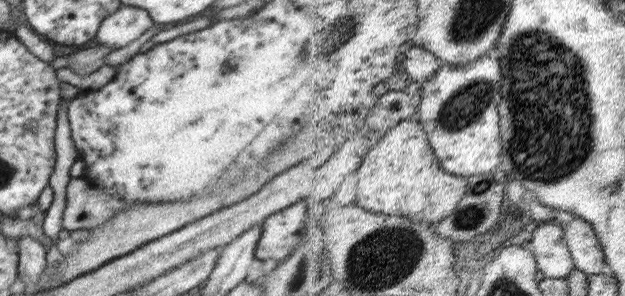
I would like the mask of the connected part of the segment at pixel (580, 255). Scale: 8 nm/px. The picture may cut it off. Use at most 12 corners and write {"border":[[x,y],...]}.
{"border":[[580,216],[565,225],[577,268],[600,274],[608,263],[595,226]]}

